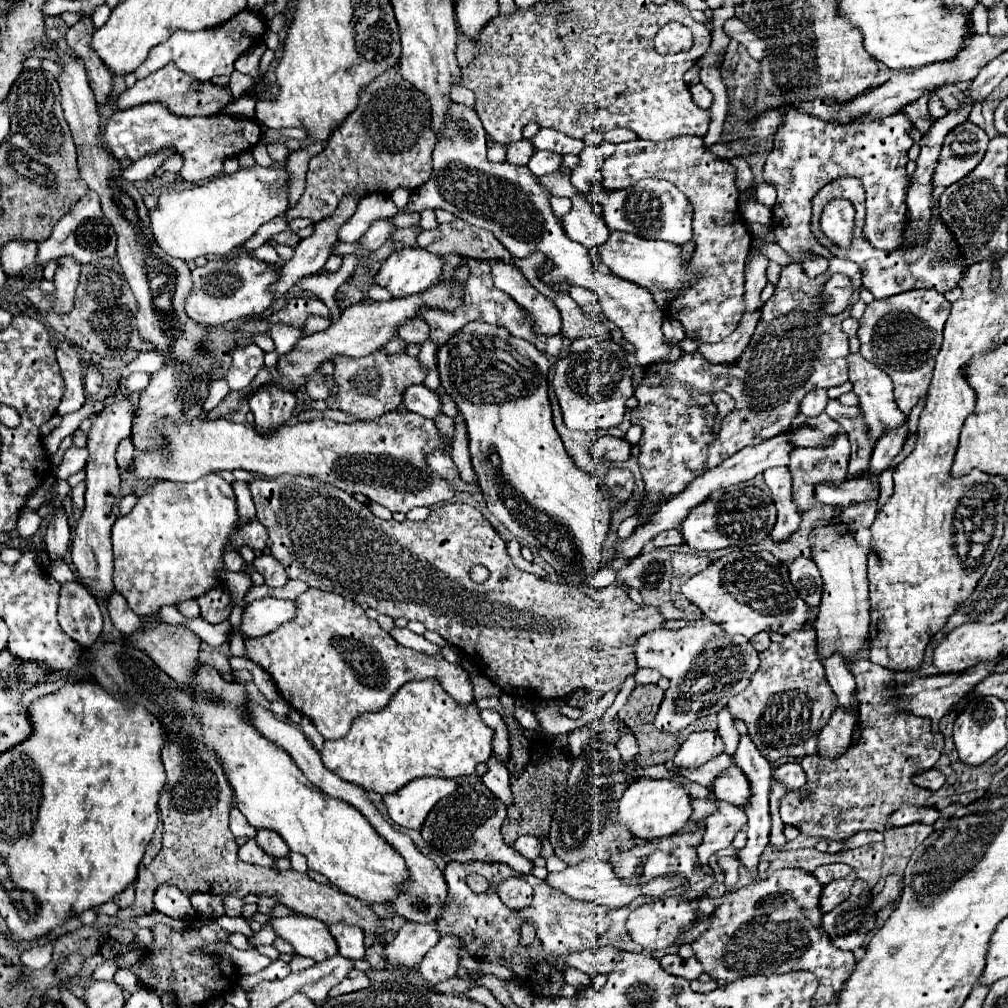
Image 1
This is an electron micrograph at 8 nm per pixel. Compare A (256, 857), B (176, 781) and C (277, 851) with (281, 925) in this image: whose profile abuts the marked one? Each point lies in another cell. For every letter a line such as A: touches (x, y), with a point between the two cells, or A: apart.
A: apart
B: touches (313, 917)
C: apart

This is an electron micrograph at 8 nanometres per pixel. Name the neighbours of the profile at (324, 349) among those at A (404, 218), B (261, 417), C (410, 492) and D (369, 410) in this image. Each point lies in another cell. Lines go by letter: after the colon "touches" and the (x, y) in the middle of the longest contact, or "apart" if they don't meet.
A: apart
B: touches (273, 385)
C: touches (212, 419)
D: touches (356, 357)

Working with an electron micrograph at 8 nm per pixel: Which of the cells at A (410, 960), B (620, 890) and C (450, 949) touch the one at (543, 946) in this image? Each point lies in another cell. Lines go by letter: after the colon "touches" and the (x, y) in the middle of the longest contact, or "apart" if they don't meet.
A: touches (437, 930)
B: touches (572, 897)
C: touches (451, 935)

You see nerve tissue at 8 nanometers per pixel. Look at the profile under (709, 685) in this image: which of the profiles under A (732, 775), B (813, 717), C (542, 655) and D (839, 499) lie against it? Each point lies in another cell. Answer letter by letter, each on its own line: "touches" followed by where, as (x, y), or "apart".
A: apart
B: touches (749, 682)
C: touches (636, 643)
D: apart

